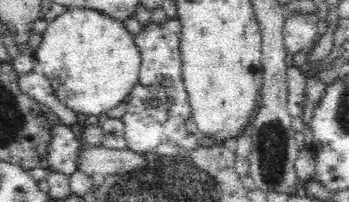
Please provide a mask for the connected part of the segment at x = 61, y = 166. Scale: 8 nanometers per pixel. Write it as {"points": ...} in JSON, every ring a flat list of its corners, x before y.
{"points":[[62,124,54,126,52,141,47,143,48,167,69,178,78,171,77,159,79,147,82,146,83,143,77,140,70,126]]}

